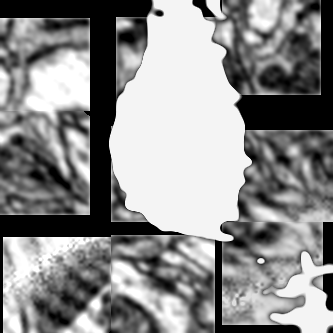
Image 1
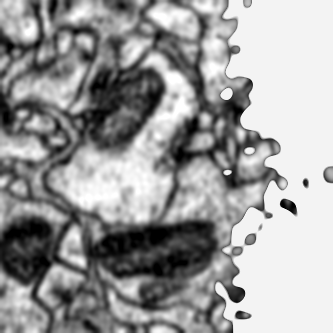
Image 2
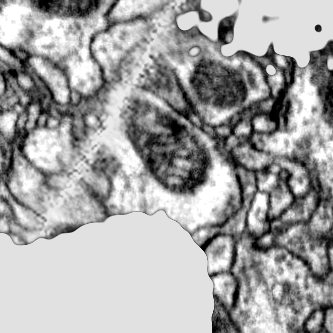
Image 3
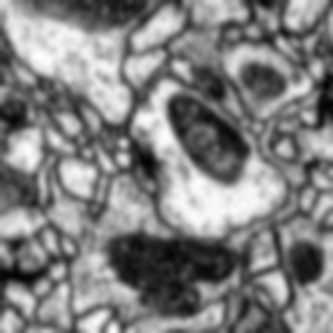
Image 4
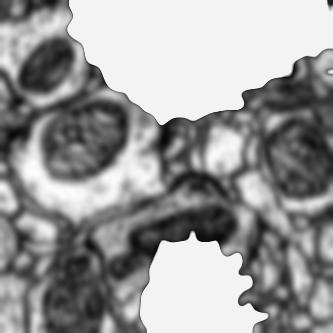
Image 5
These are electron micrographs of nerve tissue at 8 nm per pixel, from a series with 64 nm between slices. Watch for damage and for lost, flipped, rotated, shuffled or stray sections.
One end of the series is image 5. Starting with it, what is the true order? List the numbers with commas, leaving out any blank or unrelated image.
5, 1, 3, 4, 2

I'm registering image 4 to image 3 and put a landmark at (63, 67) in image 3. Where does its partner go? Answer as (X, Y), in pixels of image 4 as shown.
(96, 92)

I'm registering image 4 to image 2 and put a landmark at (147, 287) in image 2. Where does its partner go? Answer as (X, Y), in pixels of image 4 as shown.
(190, 296)

